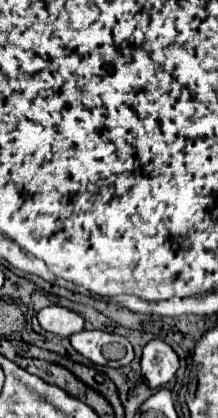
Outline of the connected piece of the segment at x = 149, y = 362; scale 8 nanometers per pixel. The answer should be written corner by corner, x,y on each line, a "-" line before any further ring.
151,340
143,348
141,370
147,384
155,390
175,376
175,372
179,370
179,356
173,352
169,344
161,340

